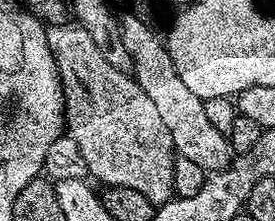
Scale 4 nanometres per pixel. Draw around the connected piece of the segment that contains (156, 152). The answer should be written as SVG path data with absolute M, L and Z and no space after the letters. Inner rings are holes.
M76 22L68 24L51 24L46 27L47 46L55 58L57 73L61 79L61 89L65 95L65 126L67 134L79 145L89 167L89 176L94 181L102 180L102 185L118 184L131 186L139 190L153 205L166 204L174 199L173 183L175 182L175 153L171 134L157 108L143 94L136 79L128 72L120 72L95 46L91 34Z

